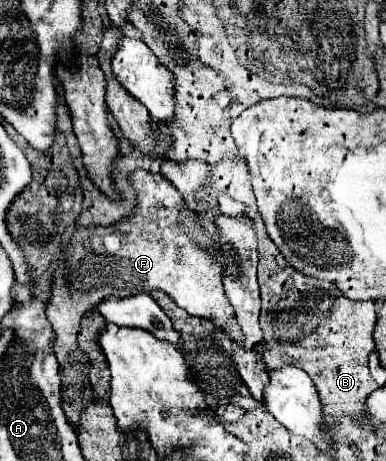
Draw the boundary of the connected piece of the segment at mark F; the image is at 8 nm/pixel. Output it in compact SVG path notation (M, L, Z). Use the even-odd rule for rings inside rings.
M134 170L130 182L138 194L138 212L114 226L76 230L64 262L54 276L52 300L46 316L56 332L56 356L62 374L62 408L68 422L78 428L84 406L94 400L90 382L88 356L78 346L78 332L82 316L96 306L104 296L132 296L138 292L162 290L190 316L214 322L234 344L244 344L244 334L234 318L228 296L224 294L224 274L238 274L234 248L222 242L218 226L206 214L190 210L174 188L174 184L160 172Z

